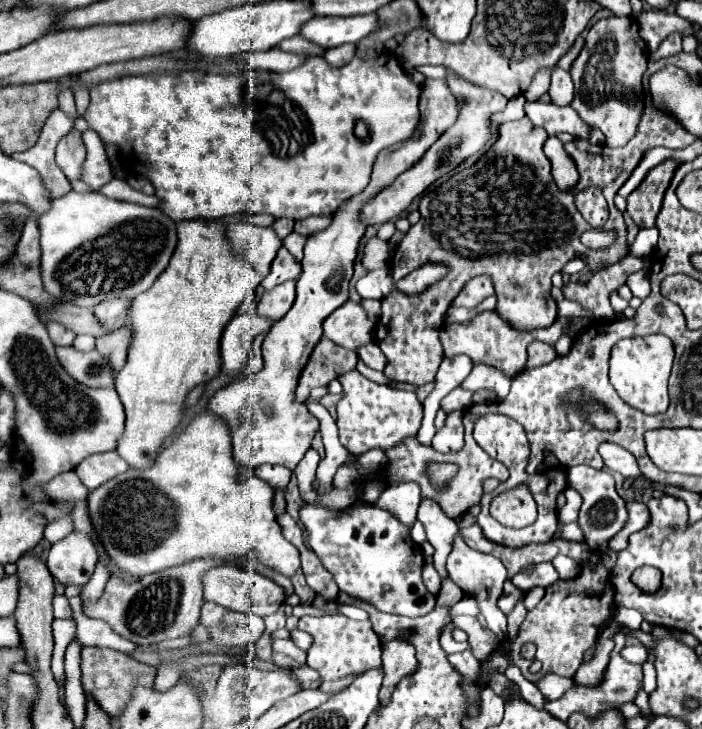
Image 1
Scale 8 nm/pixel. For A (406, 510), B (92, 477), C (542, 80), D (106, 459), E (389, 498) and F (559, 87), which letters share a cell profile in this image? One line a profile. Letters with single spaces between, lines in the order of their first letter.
A E
B D
C
F

